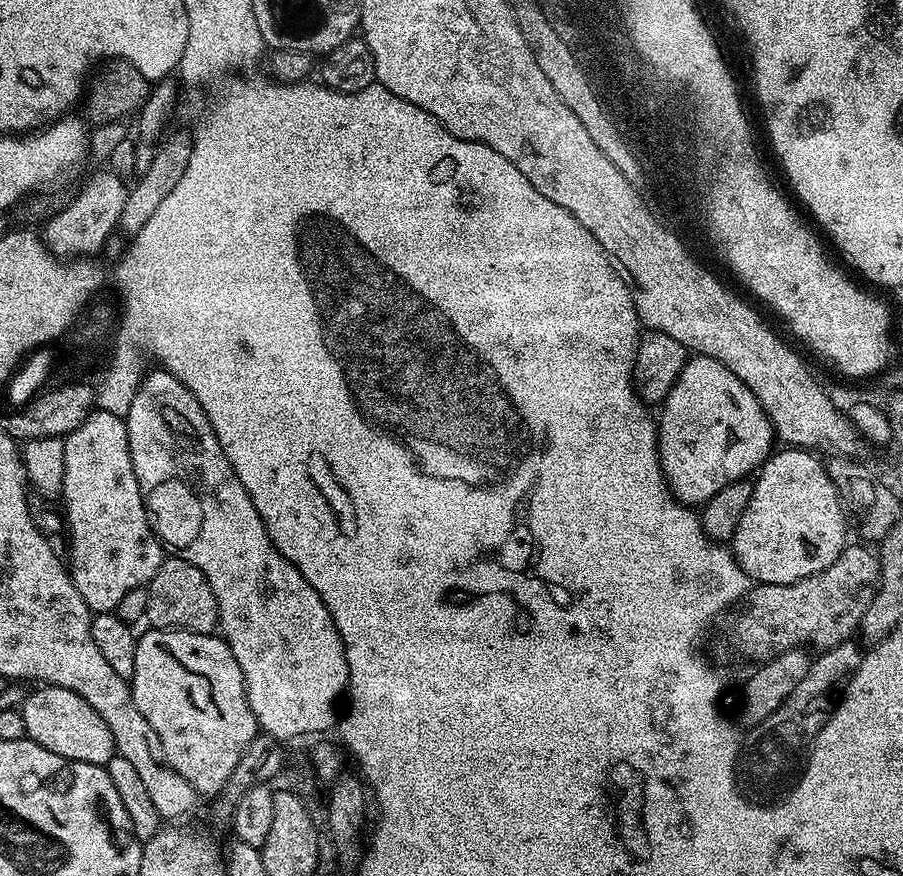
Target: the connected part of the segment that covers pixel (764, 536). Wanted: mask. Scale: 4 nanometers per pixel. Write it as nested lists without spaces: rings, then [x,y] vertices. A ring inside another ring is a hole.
[[[784,446],[773,451],[772,455],[760,465],[758,475],[755,477],[752,493],[750,494],[750,502],[746,502],[746,510],[742,514],[742,522],[738,522],[738,526],[734,530],[732,539],[730,541],[730,551],[740,564],[745,574],[754,582],[762,584],[789,584],[790,582],[798,582],[802,578],[810,578],[814,574],[824,572],[826,566],[830,566],[837,560],[845,550],[846,541],[844,541],[844,520],[846,524],[846,509],[840,502],[840,495],[834,490],[834,484],[830,482],[830,476],[823,459],[819,460],[817,453],[812,450],[805,450],[802,448],[793,448],[791,446]]]

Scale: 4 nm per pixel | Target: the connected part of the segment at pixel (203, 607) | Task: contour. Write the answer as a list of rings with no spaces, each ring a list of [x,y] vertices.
[[[165,558],[158,566],[154,578],[146,586],[148,589],[147,623],[156,630],[179,630],[182,632],[203,632],[212,634],[217,631],[220,611],[206,582],[206,574],[185,560]]]

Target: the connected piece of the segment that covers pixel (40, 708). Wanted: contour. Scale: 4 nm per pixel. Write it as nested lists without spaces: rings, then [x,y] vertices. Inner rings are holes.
[[[40,686],[37,689],[22,704],[27,739],[38,746],[46,746],[46,750],[54,750],[54,754],[62,754],[62,758],[107,766],[117,755],[116,739],[110,734],[110,726],[102,722],[98,710],[94,710],[86,698],[74,694],[74,690],[51,686]]]

